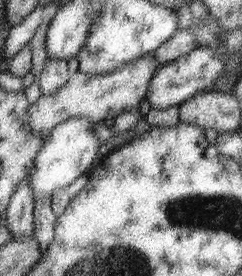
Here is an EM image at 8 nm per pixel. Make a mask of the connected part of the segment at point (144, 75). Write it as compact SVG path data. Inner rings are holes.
M149 53L111 73L91 75L91 73L77 70L62 89L49 96L44 94L35 104L31 103L29 122L31 129L39 135L49 137L58 124L77 116L87 117L89 122L101 122L110 116L116 118L118 114L137 109L146 99L149 84L162 65L161 61L157 61L154 53Z

